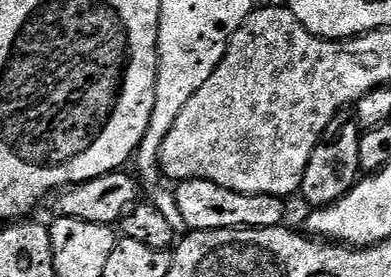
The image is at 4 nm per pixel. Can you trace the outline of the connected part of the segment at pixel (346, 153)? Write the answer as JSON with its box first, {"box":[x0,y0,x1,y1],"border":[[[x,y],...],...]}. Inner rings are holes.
{"box":[300,112,363,209],"border":[[[353,112],[335,113],[332,123],[324,127],[312,155],[308,159],[308,167],[304,167],[304,179],[300,197],[314,209],[323,209],[326,205],[334,205],[351,187],[357,185],[360,174],[360,139],[363,130],[359,129],[358,121]]]}

